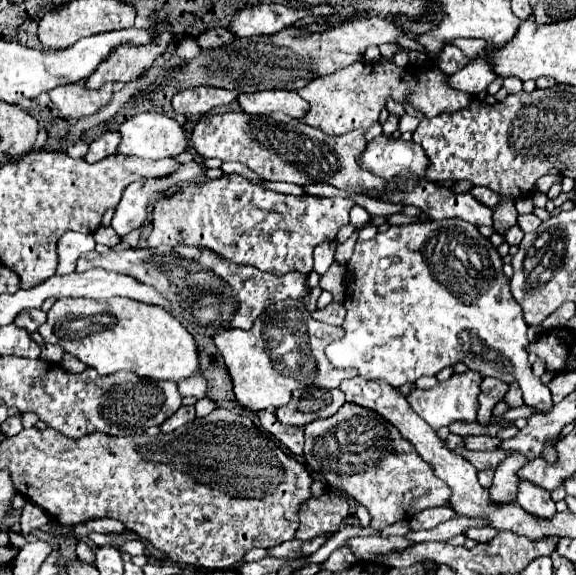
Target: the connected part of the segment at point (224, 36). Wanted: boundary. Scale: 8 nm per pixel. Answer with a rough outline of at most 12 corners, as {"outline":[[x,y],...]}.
{"outline":[[221,27],[195,37],[201,49],[227,45],[233,33]]}

